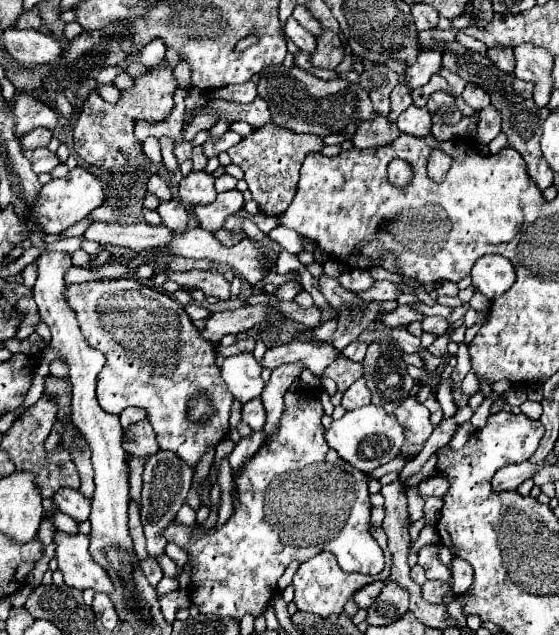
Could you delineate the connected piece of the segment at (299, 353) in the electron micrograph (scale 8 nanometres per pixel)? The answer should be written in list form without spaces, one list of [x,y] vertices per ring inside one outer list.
[[[293,340],[291,344],[281,344],[281,346],[269,348],[261,360],[261,366],[273,370],[281,364],[291,364],[291,362],[301,360],[315,376],[322,378],[322,388],[333,396],[338,391],[336,383],[331,379],[323,378],[323,372],[337,356],[339,356],[339,352],[335,348],[331,348],[329,342],[323,342],[321,346],[313,346],[309,342]]]

